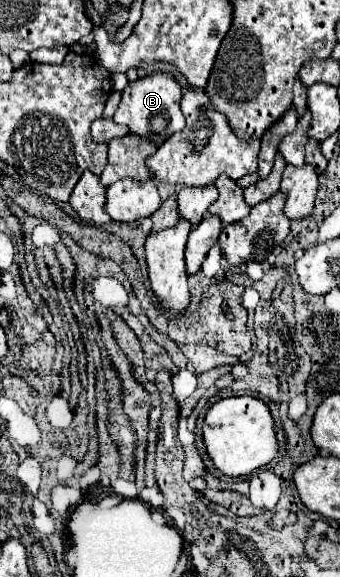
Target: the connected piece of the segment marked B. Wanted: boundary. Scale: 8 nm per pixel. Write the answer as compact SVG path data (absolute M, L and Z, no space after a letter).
M154 73L150 77L128 83L122 93L122 101L114 113L114 121L128 127L128 133L148 139L152 145L160 147L168 137L184 127L184 115L180 111L182 91L170 73Z

